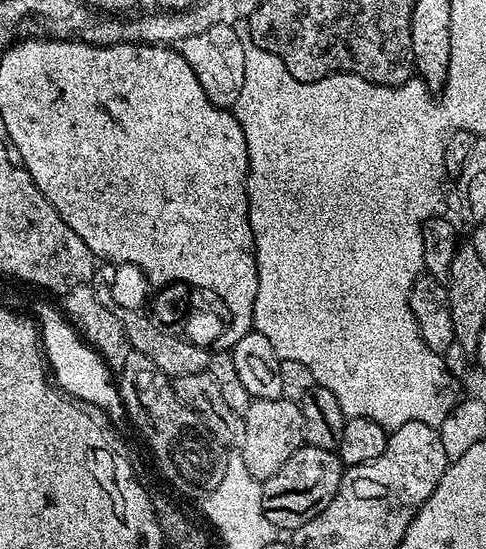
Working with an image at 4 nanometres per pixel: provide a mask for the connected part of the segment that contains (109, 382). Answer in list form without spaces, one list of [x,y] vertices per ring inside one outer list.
[[[38,302],[34,306],[34,314],[40,333],[41,349],[57,387],[73,399],[84,400],[100,408],[109,420],[113,422],[120,421],[120,418],[122,420],[125,411],[119,385],[104,359],[81,339],[79,332],[57,305],[54,307],[48,302]]]

